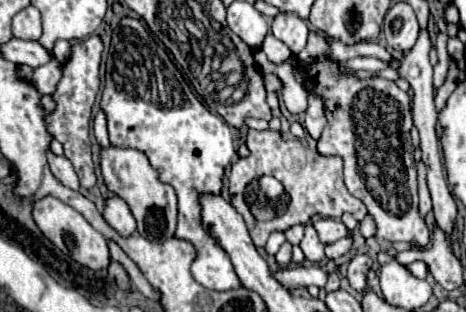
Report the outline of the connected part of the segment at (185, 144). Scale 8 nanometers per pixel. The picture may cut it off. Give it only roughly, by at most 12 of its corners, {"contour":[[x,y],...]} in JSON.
{"contour":[[147,27],[111,35],[101,109],[179,197],[195,281],[241,287],[203,225],[237,155]]}

